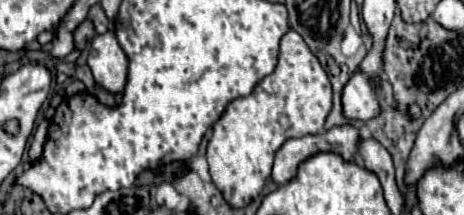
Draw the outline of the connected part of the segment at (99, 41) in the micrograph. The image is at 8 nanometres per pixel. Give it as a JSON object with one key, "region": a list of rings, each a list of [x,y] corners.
{"region":[[[112,32],[94,36],[88,54],[88,66],[100,88],[120,94],[128,78],[128,58]]]}

